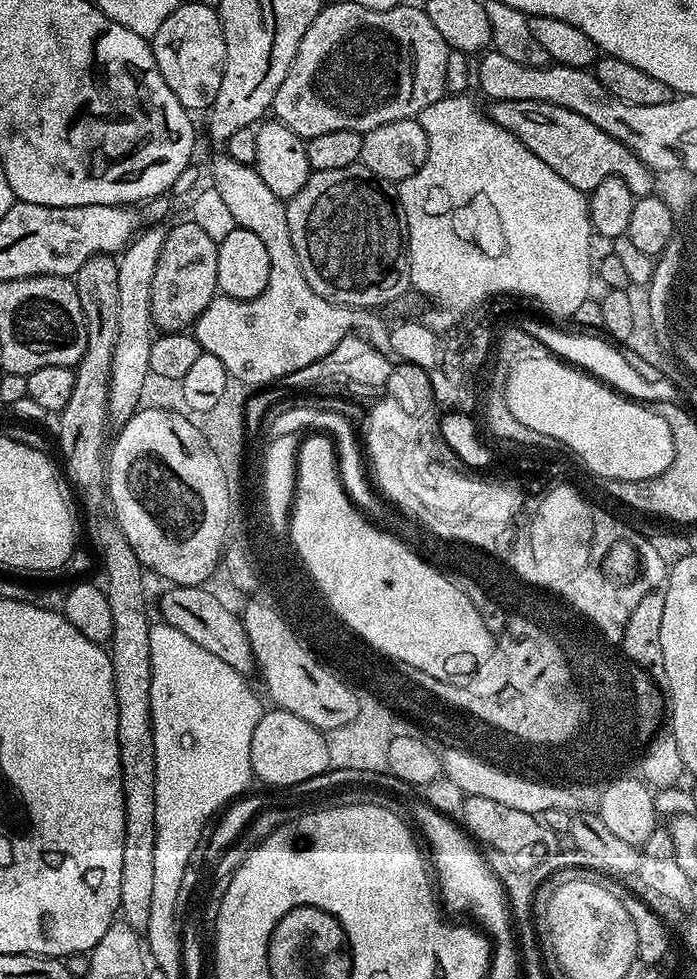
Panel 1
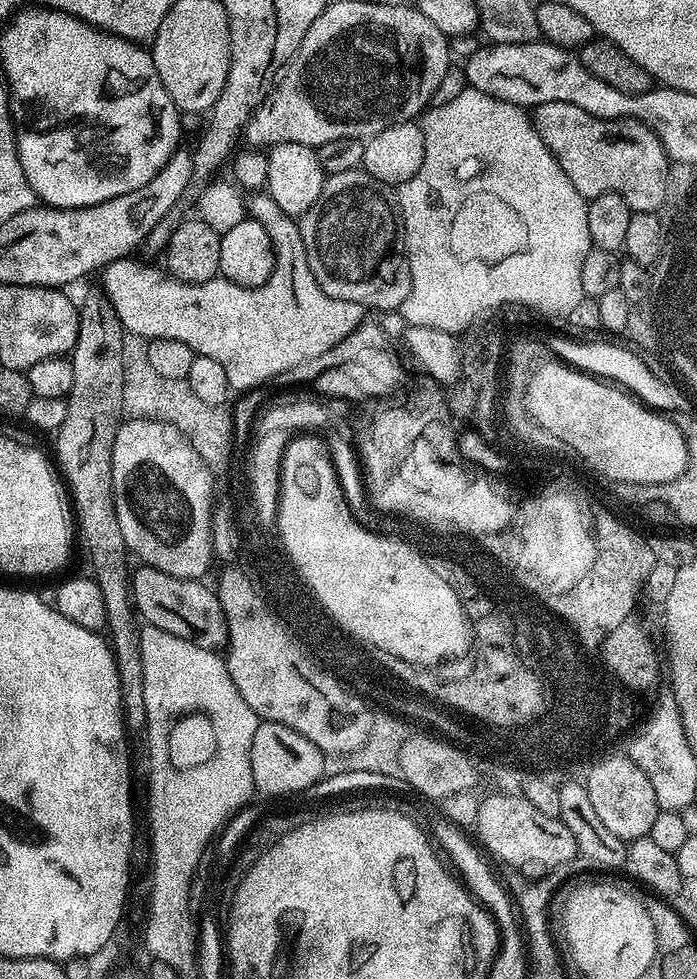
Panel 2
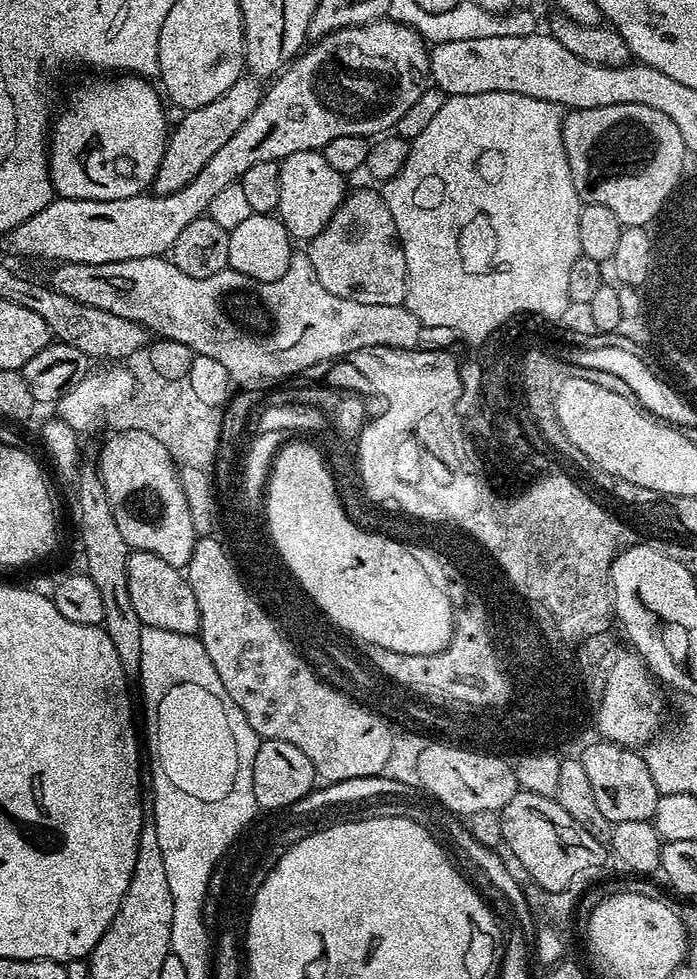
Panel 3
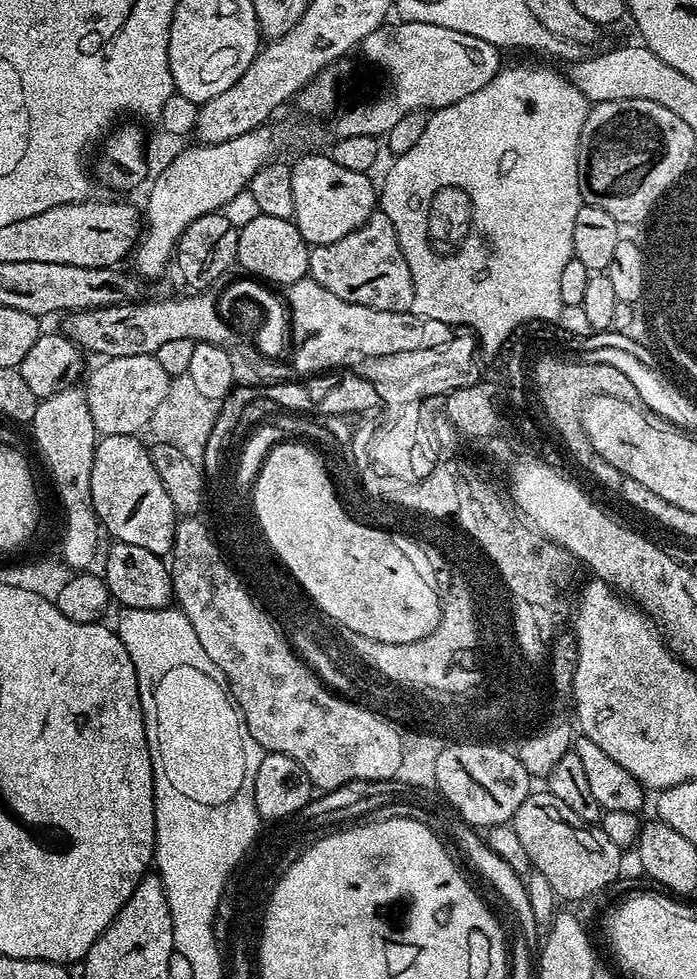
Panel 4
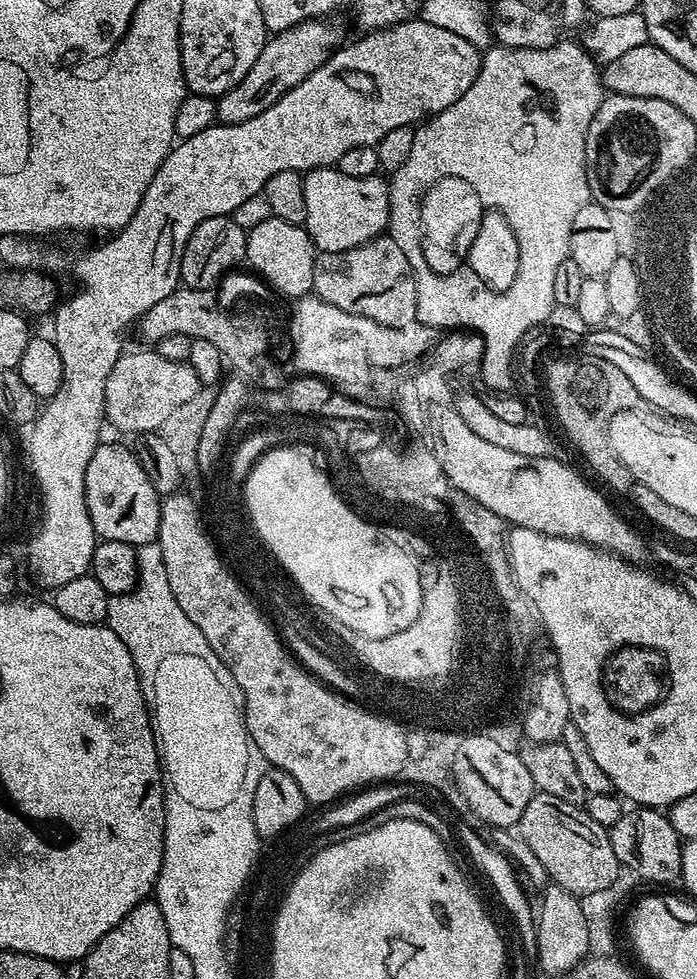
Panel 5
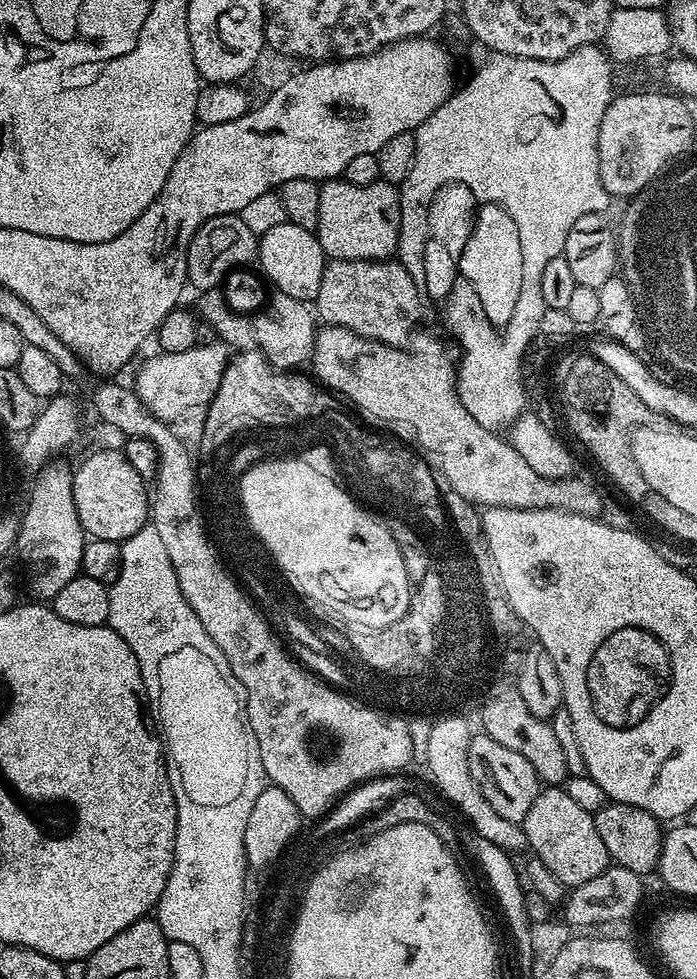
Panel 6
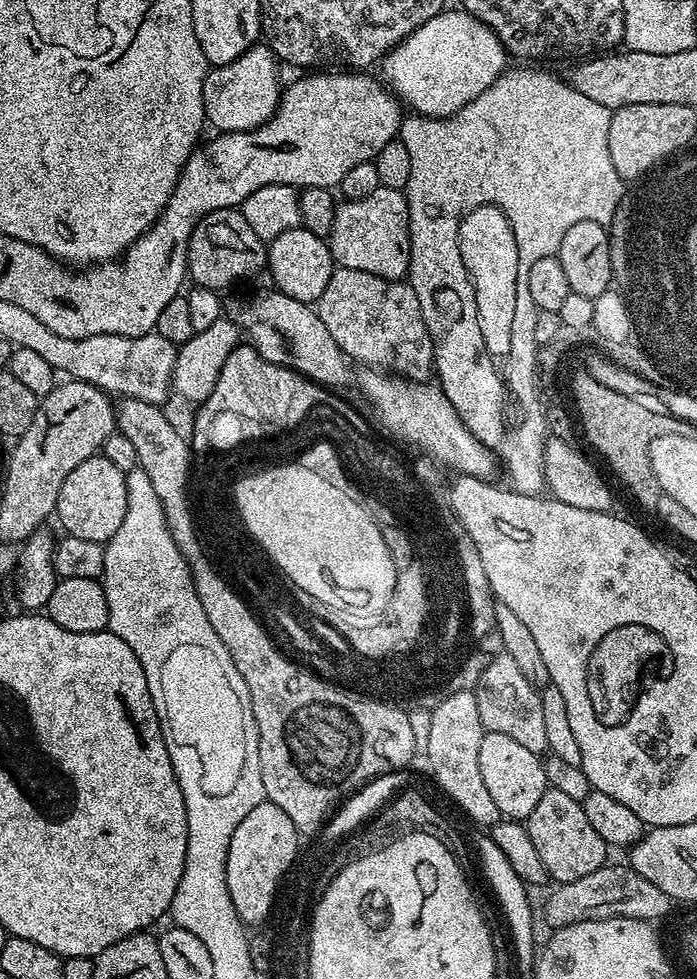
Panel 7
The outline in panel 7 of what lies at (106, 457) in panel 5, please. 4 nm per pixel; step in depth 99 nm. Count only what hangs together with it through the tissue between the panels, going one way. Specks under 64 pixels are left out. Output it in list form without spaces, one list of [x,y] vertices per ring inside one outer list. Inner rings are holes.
[[[97,454],[86,458],[82,466],[74,466],[70,474],[66,474],[66,482],[62,482],[62,490],[58,490],[58,502],[54,513],[55,519],[60,519],[63,531],[74,538],[90,538],[90,542],[104,544],[115,534],[118,526],[122,526],[122,518],[126,518],[126,482],[128,477],[114,462],[104,455]]]

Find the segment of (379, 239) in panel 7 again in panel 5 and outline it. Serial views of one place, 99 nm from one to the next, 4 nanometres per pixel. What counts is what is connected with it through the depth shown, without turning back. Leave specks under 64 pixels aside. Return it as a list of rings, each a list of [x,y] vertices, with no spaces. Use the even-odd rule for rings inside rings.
[[[333,166],[331,168],[311,168],[303,173],[303,177],[306,190],[306,218],[303,227],[307,228],[317,253],[354,250],[354,246],[362,246],[370,242],[387,229],[390,198],[388,197],[388,180],[383,175],[350,178],[350,174],[342,174],[339,168]]]

